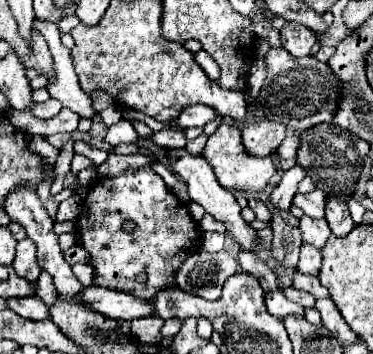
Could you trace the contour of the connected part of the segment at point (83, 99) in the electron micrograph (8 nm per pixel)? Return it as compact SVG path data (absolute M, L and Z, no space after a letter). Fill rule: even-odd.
M36 20L34 26L46 38L48 48L54 58L54 66L56 66L56 80L48 86L50 96L58 98L64 108L76 112L80 118L92 120L96 116L96 110L92 106L92 100L86 96L86 92L82 92L78 84L78 76L74 74L74 68L72 68L70 50L64 48L60 42L58 24L46 24L46 22Z

